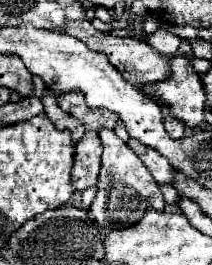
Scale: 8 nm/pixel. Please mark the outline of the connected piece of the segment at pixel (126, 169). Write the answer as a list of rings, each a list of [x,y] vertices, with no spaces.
[[[100,129],[98,137],[102,141],[104,153],[102,153],[102,167],[100,167],[98,185],[96,185],[98,193],[90,207],[94,221],[106,229],[124,229],[124,227],[130,227],[134,221],[142,219],[144,211],[150,207],[156,211],[162,211],[166,205],[164,197],[158,189],[158,183],[150,179],[150,173],[146,171],[138,155],[130,153],[130,147],[126,147],[126,143],[112,129]]]

